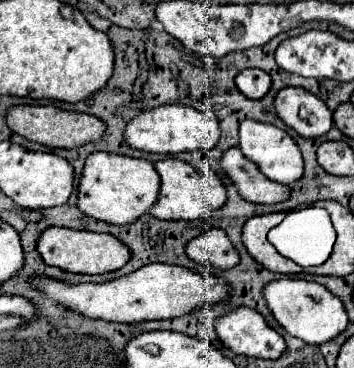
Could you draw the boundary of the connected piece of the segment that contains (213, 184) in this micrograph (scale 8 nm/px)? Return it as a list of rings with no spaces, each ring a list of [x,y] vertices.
[[[165,158],[155,162],[155,170],[161,176],[161,190],[159,200],[155,208],[151,208],[151,214],[161,220],[199,220],[207,216],[209,212],[219,210],[227,202],[227,188],[223,186],[217,172],[211,172],[211,176],[197,172],[191,164],[175,158]]]

